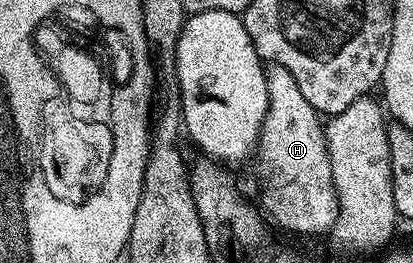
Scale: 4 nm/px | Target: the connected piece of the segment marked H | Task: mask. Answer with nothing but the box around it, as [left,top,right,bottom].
[255,65,337,235]

